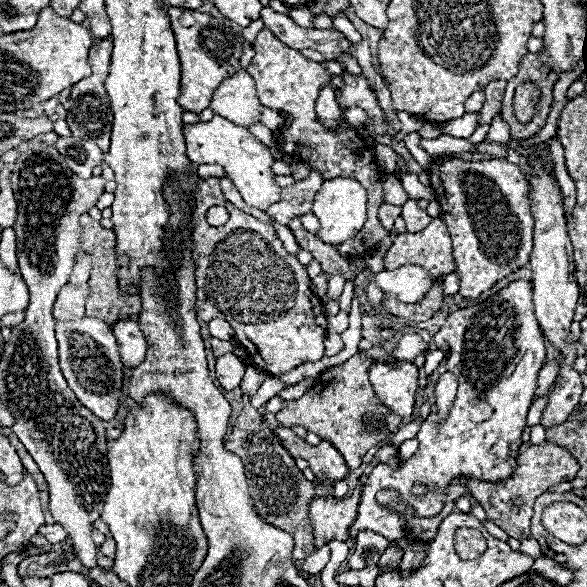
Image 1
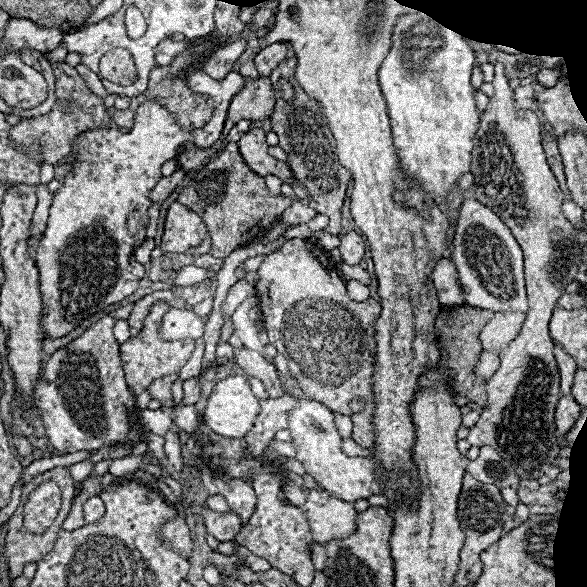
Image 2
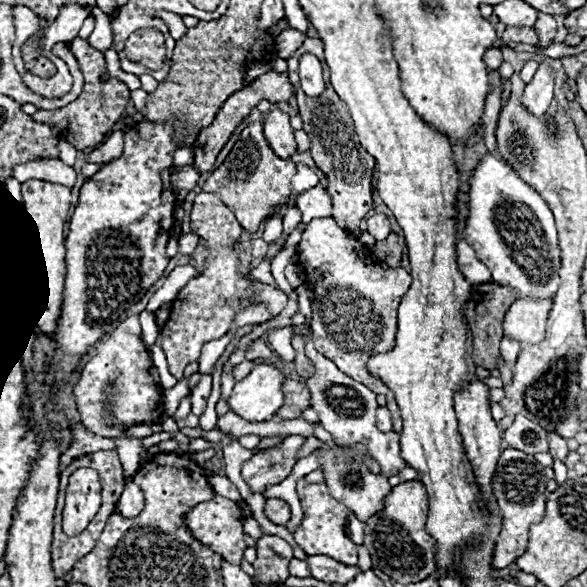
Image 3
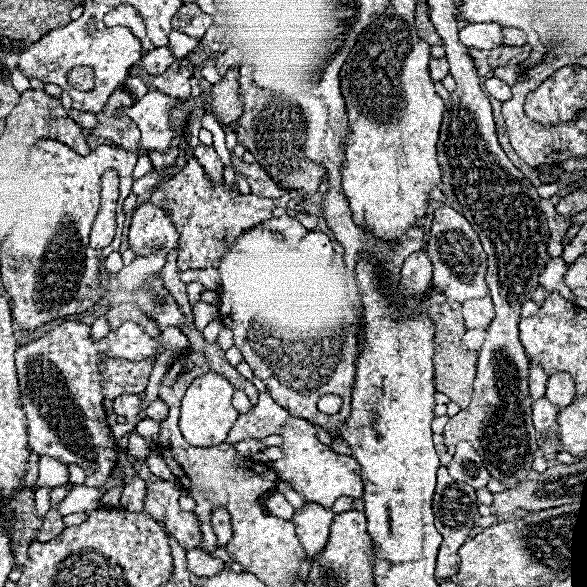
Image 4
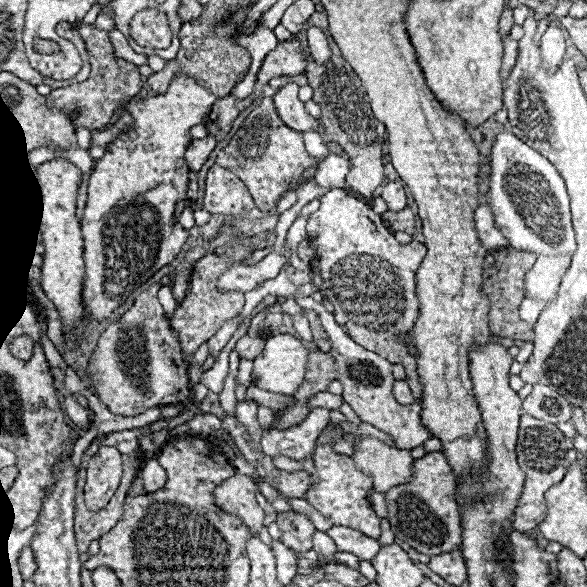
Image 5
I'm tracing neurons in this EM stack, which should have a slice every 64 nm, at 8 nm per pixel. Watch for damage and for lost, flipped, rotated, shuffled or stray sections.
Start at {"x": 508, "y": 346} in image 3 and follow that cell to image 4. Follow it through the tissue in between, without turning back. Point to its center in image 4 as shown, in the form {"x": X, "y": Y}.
{"x": 474, "y": 338}

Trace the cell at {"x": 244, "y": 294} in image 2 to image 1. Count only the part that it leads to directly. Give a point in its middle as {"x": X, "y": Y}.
{"x": 337, "y": 322}

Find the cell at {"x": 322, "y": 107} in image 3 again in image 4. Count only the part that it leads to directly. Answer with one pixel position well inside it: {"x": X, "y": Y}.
{"x": 273, "y": 128}

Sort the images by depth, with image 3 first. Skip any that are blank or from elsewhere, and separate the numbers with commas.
3, 5, 2, 1, 4

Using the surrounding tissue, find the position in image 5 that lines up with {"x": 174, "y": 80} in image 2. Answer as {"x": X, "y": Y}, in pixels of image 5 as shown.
{"x": 205, "y": 42}

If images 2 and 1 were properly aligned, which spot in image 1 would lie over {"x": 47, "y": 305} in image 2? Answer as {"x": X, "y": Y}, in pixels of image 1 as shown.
{"x": 530, "y": 304}

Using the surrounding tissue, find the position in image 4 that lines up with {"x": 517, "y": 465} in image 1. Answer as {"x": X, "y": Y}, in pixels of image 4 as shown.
{"x": 29, "y": 155}

